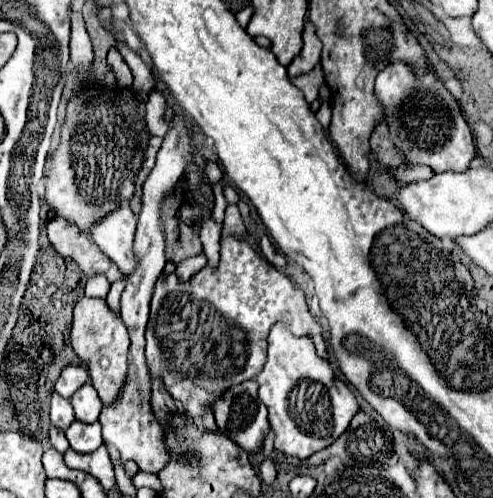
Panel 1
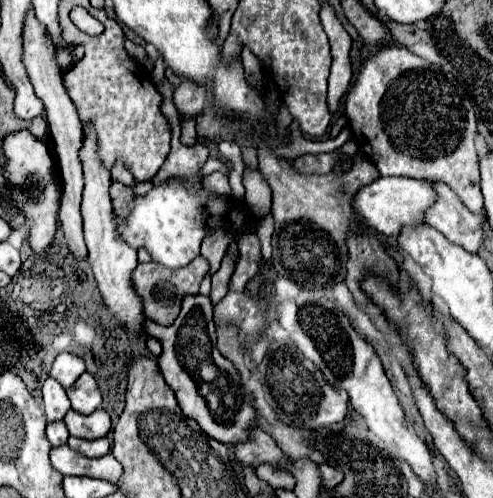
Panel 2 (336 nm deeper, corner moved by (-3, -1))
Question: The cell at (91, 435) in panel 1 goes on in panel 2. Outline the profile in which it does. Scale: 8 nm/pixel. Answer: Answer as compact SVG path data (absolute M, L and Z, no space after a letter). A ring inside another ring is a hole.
M98 408L96 412L88 414L88 416L70 410L64 416L64 424L66 424L70 436L82 438L82 440L96 440L110 432L110 416L102 408Z

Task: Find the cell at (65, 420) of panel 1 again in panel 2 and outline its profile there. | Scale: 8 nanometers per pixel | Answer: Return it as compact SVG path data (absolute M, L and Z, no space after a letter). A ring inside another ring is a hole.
M48 378L44 382L42 396L44 396L44 410L46 410L46 416L50 422L62 420L66 416L66 412L72 408L64 388L54 378Z

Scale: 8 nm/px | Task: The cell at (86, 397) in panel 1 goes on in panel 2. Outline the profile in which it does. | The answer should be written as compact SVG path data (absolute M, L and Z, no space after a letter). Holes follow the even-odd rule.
M84 372L72 384L72 388L66 390L66 394L72 402L72 410L76 410L80 414L90 414L102 406L102 394L98 390L98 384L92 378L92 374L88 374L88 372Z

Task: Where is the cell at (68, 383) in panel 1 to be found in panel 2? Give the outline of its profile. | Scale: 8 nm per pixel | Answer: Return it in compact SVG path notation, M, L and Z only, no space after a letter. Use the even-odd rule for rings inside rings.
M62 352L62 354L54 360L54 366L52 366L52 370L50 370L50 376L52 376L54 380L58 380L64 388L70 388L84 370L86 370L86 368L84 368L84 360L82 360L80 356Z

